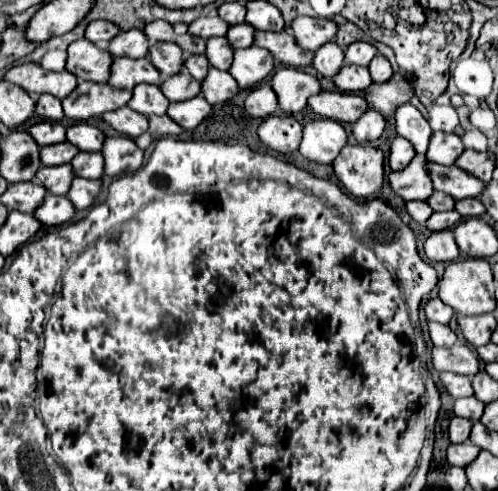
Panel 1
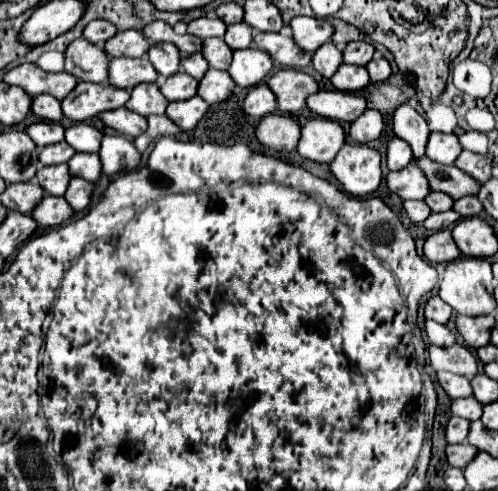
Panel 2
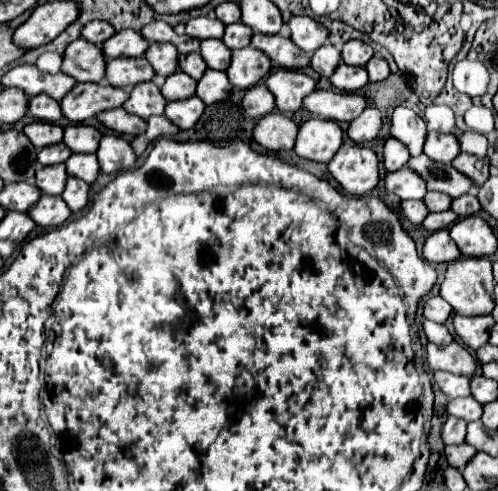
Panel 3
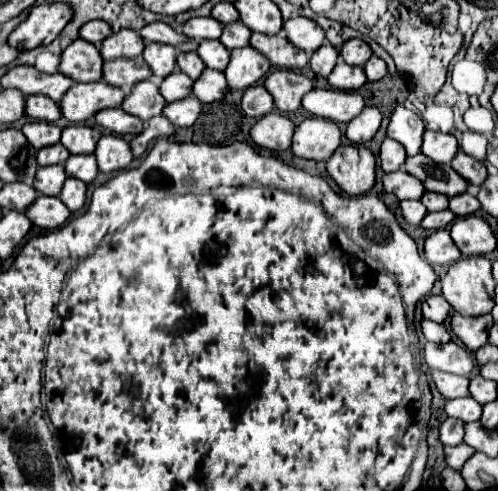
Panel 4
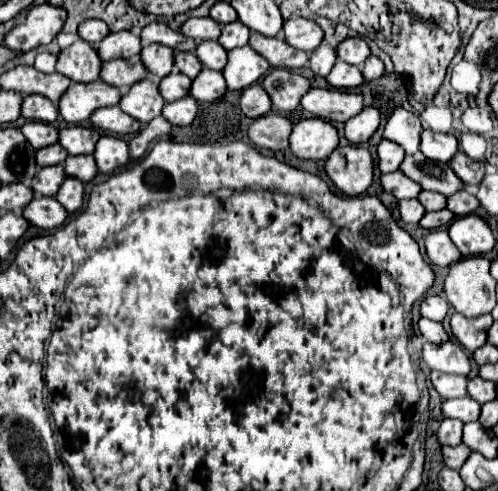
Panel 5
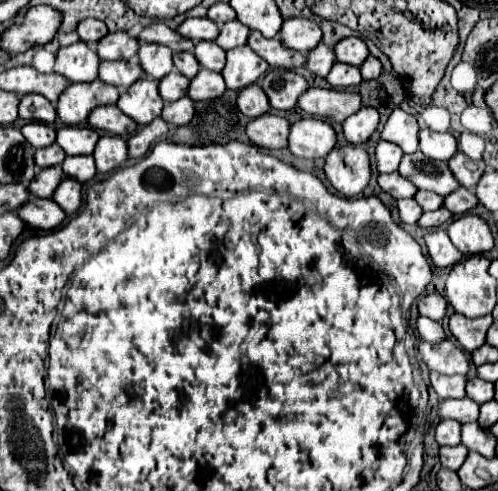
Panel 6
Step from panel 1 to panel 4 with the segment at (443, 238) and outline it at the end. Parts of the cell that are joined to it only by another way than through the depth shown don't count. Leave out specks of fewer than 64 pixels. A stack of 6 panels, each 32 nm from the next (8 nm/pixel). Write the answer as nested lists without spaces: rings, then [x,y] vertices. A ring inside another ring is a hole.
[[[436,230],[426,238],[424,244],[424,258],[434,264],[452,264],[460,258],[460,252],[456,252],[456,244],[452,244],[452,238],[448,236],[448,230]]]

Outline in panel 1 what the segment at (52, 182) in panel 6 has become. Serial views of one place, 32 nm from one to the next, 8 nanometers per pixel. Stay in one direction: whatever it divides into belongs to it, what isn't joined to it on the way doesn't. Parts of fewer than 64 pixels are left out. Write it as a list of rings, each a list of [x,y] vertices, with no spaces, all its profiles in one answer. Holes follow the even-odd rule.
[[[60,164],[60,166],[50,166],[50,168],[40,168],[36,174],[36,180],[52,194],[66,194],[70,184],[72,184],[74,172],[70,164]]]

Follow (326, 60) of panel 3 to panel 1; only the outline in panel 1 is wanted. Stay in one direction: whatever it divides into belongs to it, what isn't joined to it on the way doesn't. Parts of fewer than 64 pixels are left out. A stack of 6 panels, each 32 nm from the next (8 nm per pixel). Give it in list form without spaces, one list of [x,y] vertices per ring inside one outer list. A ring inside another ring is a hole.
[[[332,40],[328,44],[324,44],[314,58],[314,68],[328,78],[334,78],[336,72],[342,68],[344,64],[344,50]]]

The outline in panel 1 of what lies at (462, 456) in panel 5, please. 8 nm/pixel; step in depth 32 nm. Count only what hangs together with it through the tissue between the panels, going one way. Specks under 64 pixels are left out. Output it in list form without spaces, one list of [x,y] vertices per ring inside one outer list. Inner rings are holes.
[[[472,442],[462,444],[450,444],[448,446],[448,462],[452,466],[468,466],[476,456],[480,454],[480,448],[476,448]]]

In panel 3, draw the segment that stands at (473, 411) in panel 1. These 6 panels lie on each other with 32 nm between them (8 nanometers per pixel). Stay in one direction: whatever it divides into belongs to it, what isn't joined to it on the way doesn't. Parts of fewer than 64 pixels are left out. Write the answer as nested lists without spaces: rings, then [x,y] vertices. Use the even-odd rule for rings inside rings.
[[[472,396],[456,398],[456,400],[448,402],[448,414],[464,418],[466,422],[472,422],[472,420],[478,420],[482,416],[482,406]]]

